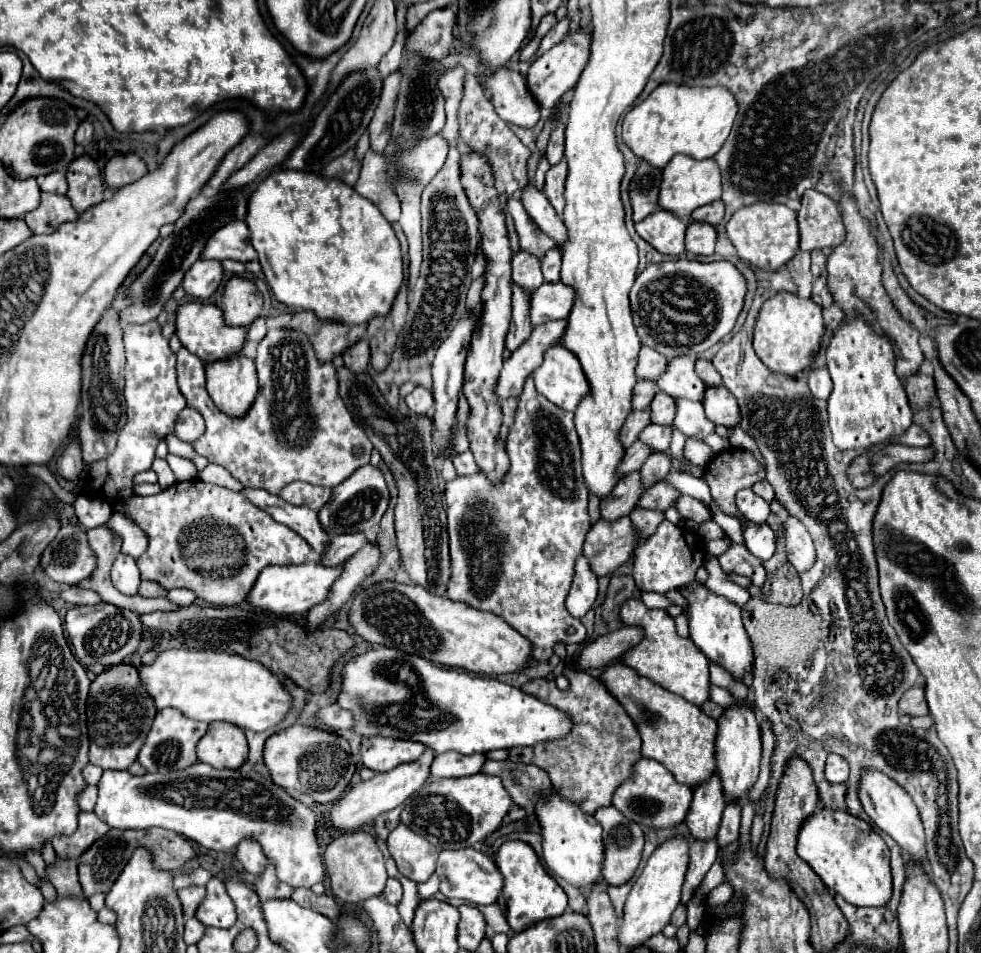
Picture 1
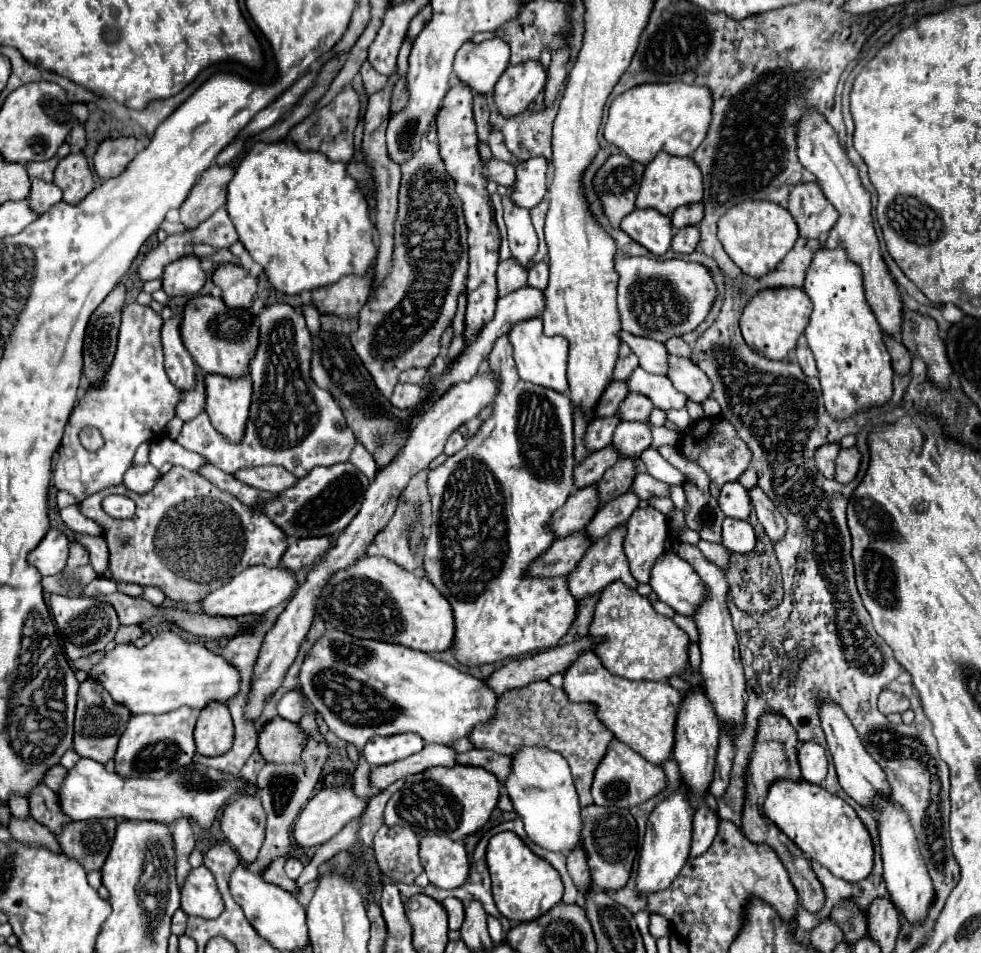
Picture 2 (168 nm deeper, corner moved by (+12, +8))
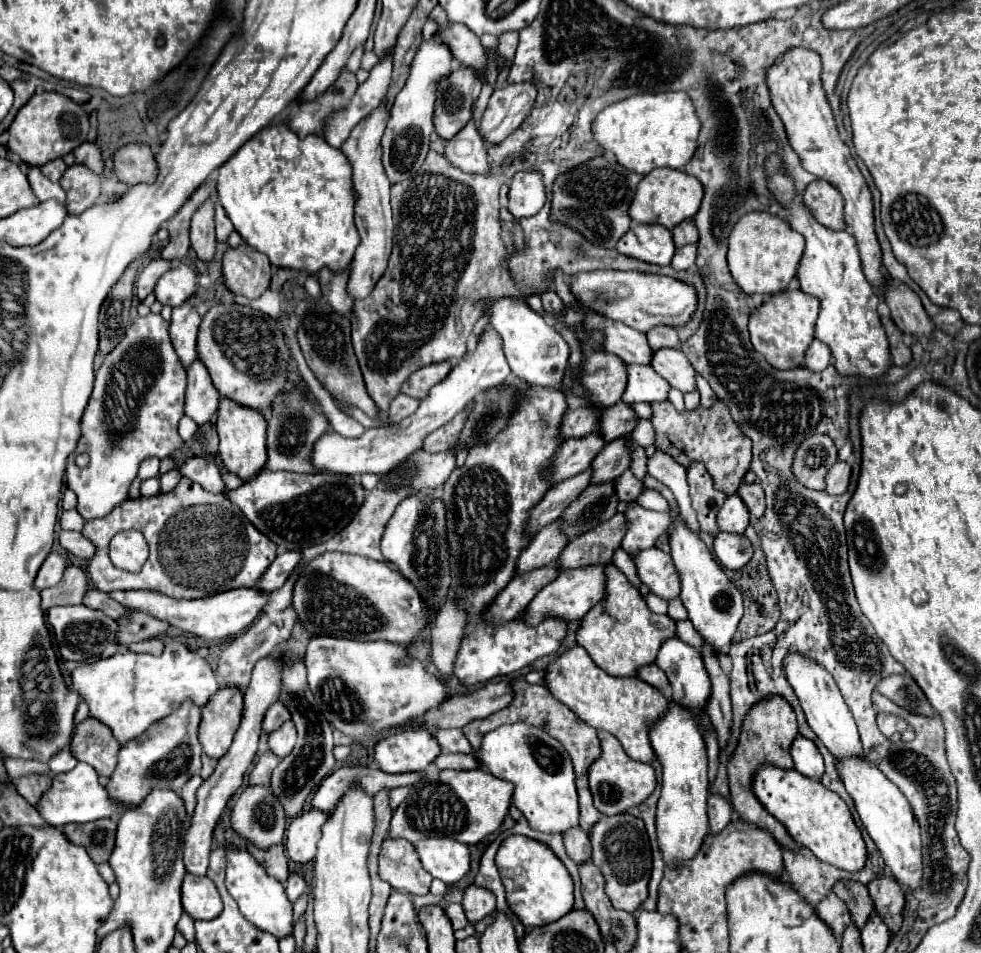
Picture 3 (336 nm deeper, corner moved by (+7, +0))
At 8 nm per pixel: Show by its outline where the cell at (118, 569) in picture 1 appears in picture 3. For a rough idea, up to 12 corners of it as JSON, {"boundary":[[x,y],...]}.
{"boundary":[[60,531],[60,545],[80,561],[96,547],[78,531]]}

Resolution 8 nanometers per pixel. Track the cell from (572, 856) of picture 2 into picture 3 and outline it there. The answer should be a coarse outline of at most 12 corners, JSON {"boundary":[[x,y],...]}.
{"boundary":[[564,833],[566,853],[574,863],[590,861],[588,833]]}

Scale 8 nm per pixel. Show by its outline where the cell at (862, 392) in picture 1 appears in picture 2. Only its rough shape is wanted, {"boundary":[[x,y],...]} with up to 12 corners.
{"boundary":[[821,245],[803,289],[827,411],[889,401],[861,269]]}

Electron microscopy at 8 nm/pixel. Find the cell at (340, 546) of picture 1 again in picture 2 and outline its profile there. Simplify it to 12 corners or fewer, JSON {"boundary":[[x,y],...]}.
{"boundary":[[329,537],[289,543],[281,565],[299,571],[317,561]]}

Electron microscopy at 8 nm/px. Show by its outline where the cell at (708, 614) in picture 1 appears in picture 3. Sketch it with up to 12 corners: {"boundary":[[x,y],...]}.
{"boundary":[[646,549],[634,559],[638,577],[664,601],[680,597],[672,557]]}

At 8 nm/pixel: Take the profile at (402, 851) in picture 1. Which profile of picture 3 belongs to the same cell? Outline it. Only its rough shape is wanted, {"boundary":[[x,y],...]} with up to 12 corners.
{"boundary":[[384,839],[380,877],[426,895],[432,875],[406,839]]}

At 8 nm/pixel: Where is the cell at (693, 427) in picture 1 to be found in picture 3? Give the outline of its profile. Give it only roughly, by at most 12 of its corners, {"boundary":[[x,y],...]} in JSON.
{"boundary":[[628,365],[624,403],[660,403],[670,385],[652,367]]}

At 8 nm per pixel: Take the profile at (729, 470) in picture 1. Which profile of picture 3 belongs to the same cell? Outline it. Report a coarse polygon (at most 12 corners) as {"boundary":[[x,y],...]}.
{"boundary":[[654,403],[658,451],[686,469],[704,463],[734,495],[752,441],[726,405],[676,413]]}

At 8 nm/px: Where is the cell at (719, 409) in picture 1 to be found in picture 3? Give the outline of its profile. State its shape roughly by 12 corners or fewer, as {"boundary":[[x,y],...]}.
{"boundary":[[678,349],[654,351],[652,369],[682,393],[696,371]]}

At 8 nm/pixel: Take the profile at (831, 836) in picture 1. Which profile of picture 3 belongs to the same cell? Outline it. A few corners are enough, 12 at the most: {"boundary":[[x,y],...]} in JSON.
{"boundary":[[772,765],[752,789],[790,837],[848,873],[868,851],[848,805]]}

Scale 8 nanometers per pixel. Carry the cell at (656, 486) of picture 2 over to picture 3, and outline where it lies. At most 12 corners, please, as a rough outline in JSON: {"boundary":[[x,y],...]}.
{"boundary":[[630,469],[616,479],[620,501],[636,501],[644,483]]}

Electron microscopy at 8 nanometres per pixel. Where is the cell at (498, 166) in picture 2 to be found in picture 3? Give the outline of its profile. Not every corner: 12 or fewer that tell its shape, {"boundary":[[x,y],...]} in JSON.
{"boundary":[[474,121],[446,141],[444,157],[466,173],[492,169]]}

